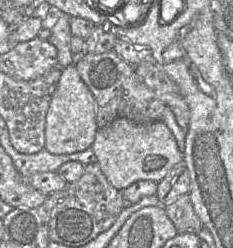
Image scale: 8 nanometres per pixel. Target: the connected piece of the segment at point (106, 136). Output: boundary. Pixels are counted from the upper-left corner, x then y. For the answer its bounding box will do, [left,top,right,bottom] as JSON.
[91,118,184,191]

